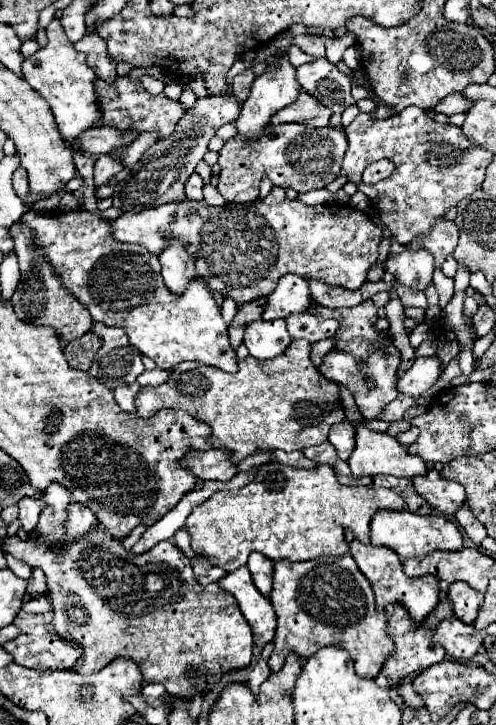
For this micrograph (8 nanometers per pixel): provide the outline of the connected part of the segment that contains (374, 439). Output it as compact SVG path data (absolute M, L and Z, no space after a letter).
M364 418L360 422L354 422L354 430L356 430L356 448L354 448L352 456L348 458L348 464L350 464L350 470L354 476L392 474L398 478L414 478L414 476L424 476L428 472L426 464L420 456L410 456L392 434L370 430L368 422Z

